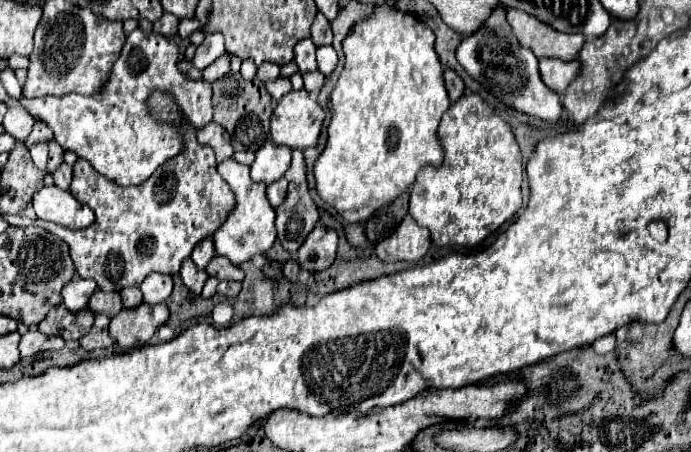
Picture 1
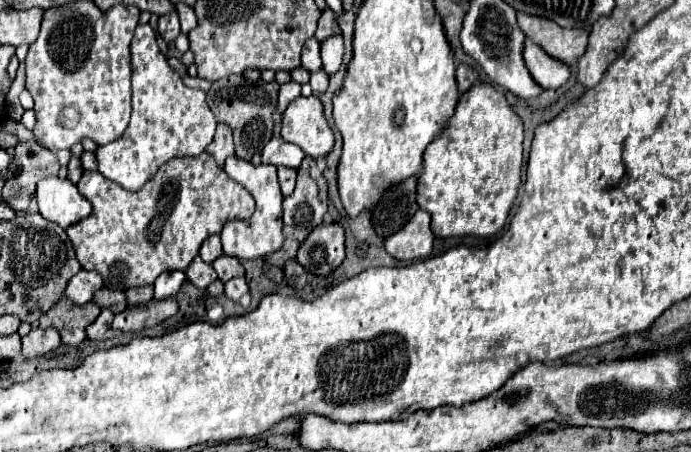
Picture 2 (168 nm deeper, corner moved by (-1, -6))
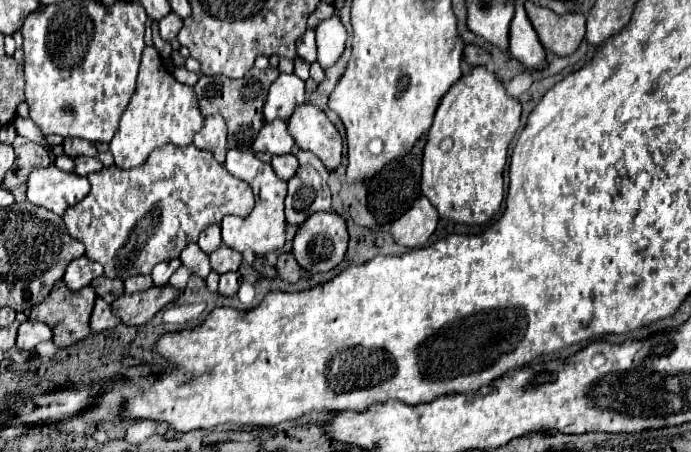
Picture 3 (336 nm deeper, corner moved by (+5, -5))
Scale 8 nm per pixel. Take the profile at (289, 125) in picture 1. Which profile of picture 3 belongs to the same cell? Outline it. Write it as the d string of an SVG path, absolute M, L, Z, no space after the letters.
M300 104L288 120L288 132L302 150L314 152L330 172L340 166L342 136L320 108Z

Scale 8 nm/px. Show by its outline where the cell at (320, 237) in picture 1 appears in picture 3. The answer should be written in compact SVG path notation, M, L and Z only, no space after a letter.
M316 212L312 214L294 236L294 258L308 272L328 272L336 268L346 254L348 248L348 230L346 220L336 212Z

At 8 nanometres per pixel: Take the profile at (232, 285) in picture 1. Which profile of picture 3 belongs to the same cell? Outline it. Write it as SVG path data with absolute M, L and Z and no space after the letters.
M226 272L226 274L220 276L218 292L224 294L224 296L236 296L236 292L240 288L240 282L242 282L240 272Z

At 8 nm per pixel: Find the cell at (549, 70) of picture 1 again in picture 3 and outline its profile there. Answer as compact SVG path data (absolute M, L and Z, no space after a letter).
M516 4L516 12L510 24L510 52L516 56L518 62L522 62L524 68L536 70L546 66L546 52L538 40L536 30L532 28L532 22L528 20L528 14L522 4Z

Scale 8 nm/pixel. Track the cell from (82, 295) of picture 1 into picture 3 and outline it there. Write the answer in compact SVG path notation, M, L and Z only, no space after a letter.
M80 256L68 264L66 274L64 274L64 282L68 288L78 292L80 288L88 286L100 274L102 274L100 264L96 264L94 260L86 260L86 256Z

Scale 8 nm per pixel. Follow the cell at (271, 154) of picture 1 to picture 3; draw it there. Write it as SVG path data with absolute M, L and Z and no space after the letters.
M272 120L264 122L264 128L258 132L252 150L254 152L268 152L268 154L288 154L292 152L296 142L288 134L286 120Z

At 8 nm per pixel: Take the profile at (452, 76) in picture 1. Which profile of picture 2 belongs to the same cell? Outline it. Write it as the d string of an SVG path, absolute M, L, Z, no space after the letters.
M458 65L456 69L456 81L458 81L458 91L466 93L478 79L478 73L466 65Z

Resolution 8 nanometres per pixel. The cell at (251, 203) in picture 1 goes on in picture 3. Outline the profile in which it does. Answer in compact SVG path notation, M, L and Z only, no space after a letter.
M230 150L226 156L226 170L232 176L248 182L254 188L256 206L250 216L224 216L222 220L222 242L230 248L244 252L252 250L258 256L266 256L274 250L280 250L286 242L286 218L284 218L284 196L286 196L286 182L276 176L270 164L262 162L254 156L252 150Z

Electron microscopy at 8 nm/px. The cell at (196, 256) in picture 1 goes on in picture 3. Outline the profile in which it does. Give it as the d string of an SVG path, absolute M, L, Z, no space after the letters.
M212 224L212 226L208 226L202 234L200 234L200 238L198 238L198 246L206 252L206 254L210 254L214 248L218 248L222 244L222 236L220 236L220 226L218 224Z

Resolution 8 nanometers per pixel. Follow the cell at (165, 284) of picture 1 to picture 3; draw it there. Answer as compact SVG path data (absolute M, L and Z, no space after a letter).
M176 258L176 260L166 260L166 262L156 264L156 268L152 270L152 280L154 280L154 284L158 284L158 286L168 284L170 276L178 270L178 266L180 266L180 264L182 264L182 262L180 262L180 258Z

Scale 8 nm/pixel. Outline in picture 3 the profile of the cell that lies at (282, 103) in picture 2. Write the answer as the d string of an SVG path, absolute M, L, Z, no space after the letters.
M280 74L270 90L268 98L264 102L264 120L272 122L274 118L288 120L292 116L296 104L306 102L306 84L296 74Z

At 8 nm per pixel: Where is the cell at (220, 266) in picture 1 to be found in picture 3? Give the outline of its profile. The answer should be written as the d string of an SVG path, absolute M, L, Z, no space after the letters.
M222 244L220 248L216 248L216 250L210 254L210 264L212 264L212 268L214 268L218 274L238 270L240 262L242 262L242 254L236 252L234 248L228 248L226 244Z

